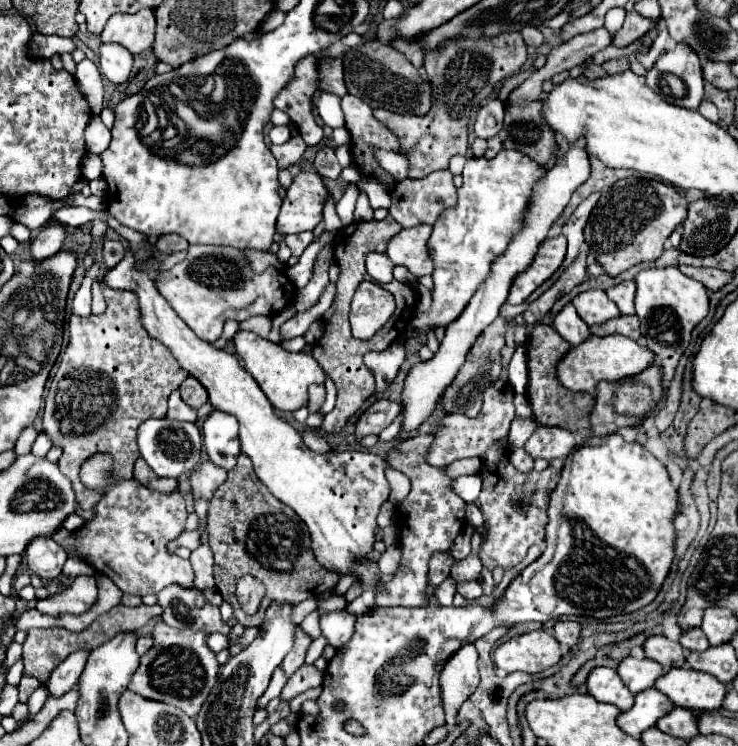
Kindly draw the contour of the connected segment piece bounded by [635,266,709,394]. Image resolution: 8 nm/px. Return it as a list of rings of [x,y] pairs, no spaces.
[[[677,266],[669,268],[645,268],[635,278],[637,294],[635,294],[635,310],[641,320],[641,334],[649,346],[657,354],[657,360],[663,368],[663,388],[667,394],[667,382],[673,378],[675,366],[685,352],[691,330],[707,316],[709,298],[707,288],[701,282],[685,276]]]

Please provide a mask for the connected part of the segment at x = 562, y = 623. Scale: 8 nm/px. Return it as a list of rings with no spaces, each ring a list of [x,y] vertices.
[[[557,620],[555,626],[553,626],[553,636],[555,636],[557,642],[561,642],[563,646],[571,648],[571,646],[577,644],[579,630],[581,630],[581,624],[579,624],[579,622],[573,622],[573,620]]]

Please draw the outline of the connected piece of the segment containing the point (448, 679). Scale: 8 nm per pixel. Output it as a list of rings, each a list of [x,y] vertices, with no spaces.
[[[463,644],[441,670],[441,698],[447,724],[457,724],[457,712],[477,684],[477,648],[473,644]]]

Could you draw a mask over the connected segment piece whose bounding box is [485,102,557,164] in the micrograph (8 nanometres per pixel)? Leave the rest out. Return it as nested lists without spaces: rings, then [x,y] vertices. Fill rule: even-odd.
[[[531,102],[529,106],[525,108],[519,108],[519,106],[507,106],[505,110],[505,126],[503,130],[489,138],[489,148],[485,152],[485,158],[493,158],[499,150],[505,150],[505,148],[513,148],[513,150],[519,150],[523,154],[527,154],[529,158],[533,158],[535,162],[539,164],[547,164],[551,160],[551,156],[555,154],[557,150],[557,142],[555,142],[555,134],[551,132],[551,128],[547,126],[547,122],[541,118],[541,102]]]

